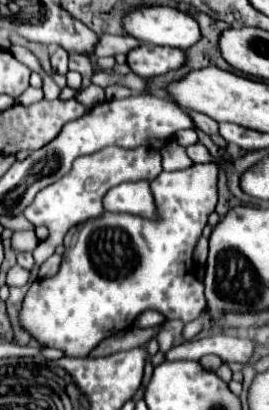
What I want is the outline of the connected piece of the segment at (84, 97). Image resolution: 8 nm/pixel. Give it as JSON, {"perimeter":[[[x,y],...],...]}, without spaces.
{"perimeter":[[[90,85],[90,87],[80,89],[80,91],[76,93],[76,100],[80,103],[84,103],[86,107],[98,105],[98,103],[104,101],[104,89]]]}

